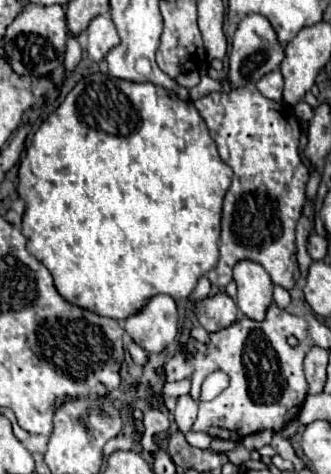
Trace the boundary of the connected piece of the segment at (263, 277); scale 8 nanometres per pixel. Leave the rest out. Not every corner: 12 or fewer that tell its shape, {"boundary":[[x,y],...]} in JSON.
{"boundary":[[257,261],[233,269],[237,307],[263,321],[273,301],[269,273]]}

